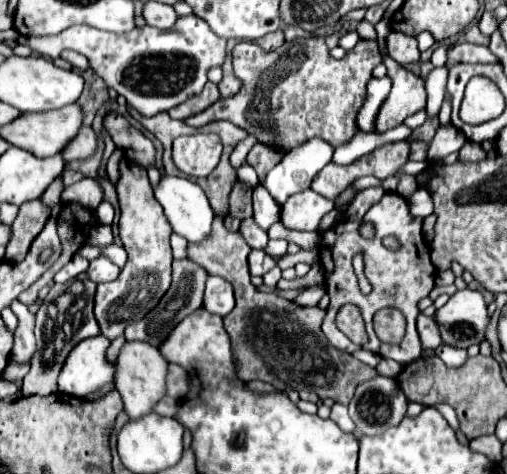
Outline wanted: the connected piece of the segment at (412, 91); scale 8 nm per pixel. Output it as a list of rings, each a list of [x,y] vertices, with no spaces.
[[[380,20],[376,24],[376,32],[378,32],[378,48],[382,54],[382,62],[388,70],[388,78],[392,80],[392,90],[388,94],[388,98],[384,100],[384,104],[378,110],[376,116],[376,132],[382,134],[398,124],[402,124],[410,114],[422,110],[426,106],[426,88],[424,88],[424,80],[416,74],[412,74],[410,70],[406,70],[404,66],[396,64],[388,54],[386,54],[386,36],[390,32],[390,26],[386,20]]]

